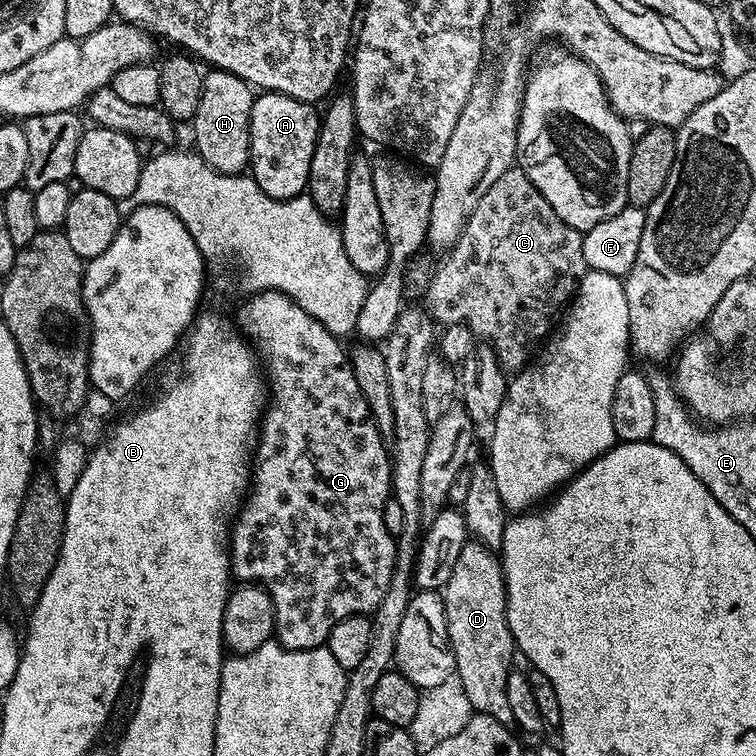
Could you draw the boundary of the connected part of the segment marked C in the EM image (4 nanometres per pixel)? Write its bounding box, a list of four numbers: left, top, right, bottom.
[423,166,586,373]

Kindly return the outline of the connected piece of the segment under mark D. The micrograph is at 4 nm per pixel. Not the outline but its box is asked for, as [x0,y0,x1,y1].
[442,539,514,726]

